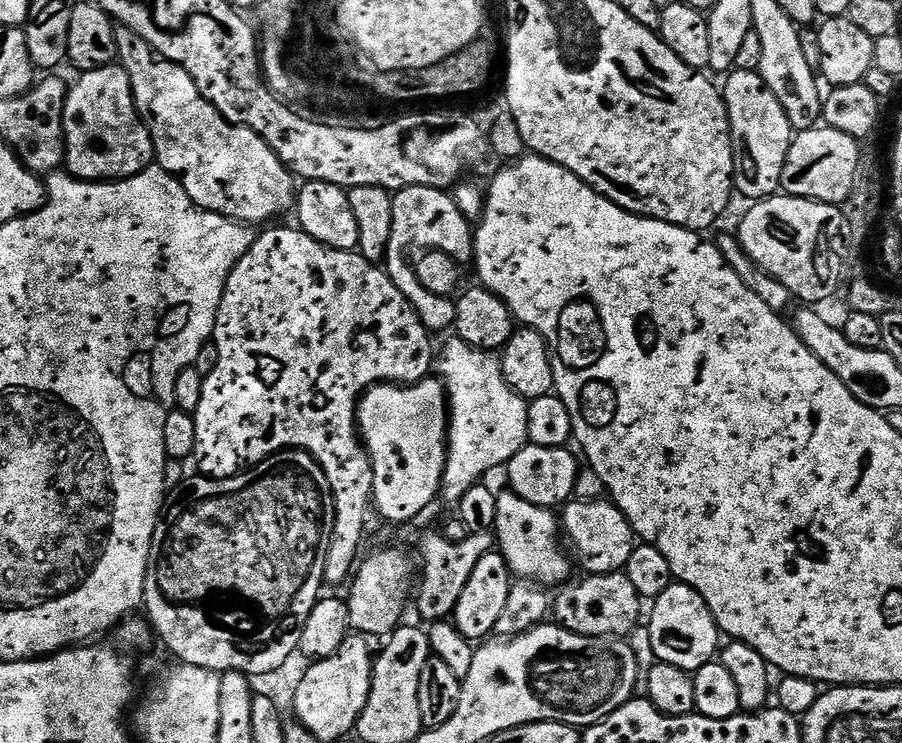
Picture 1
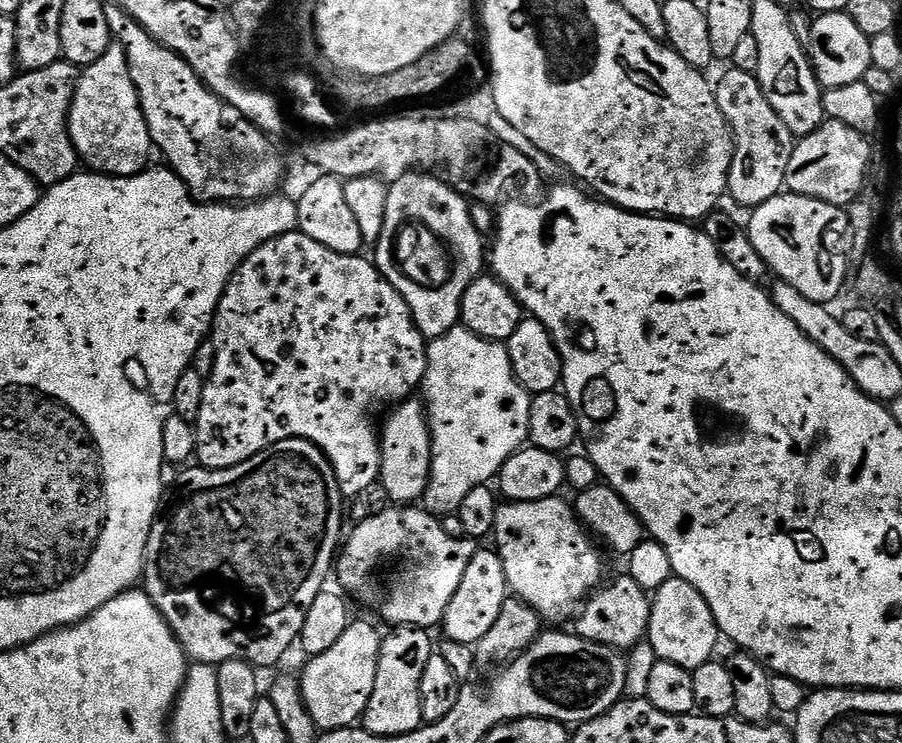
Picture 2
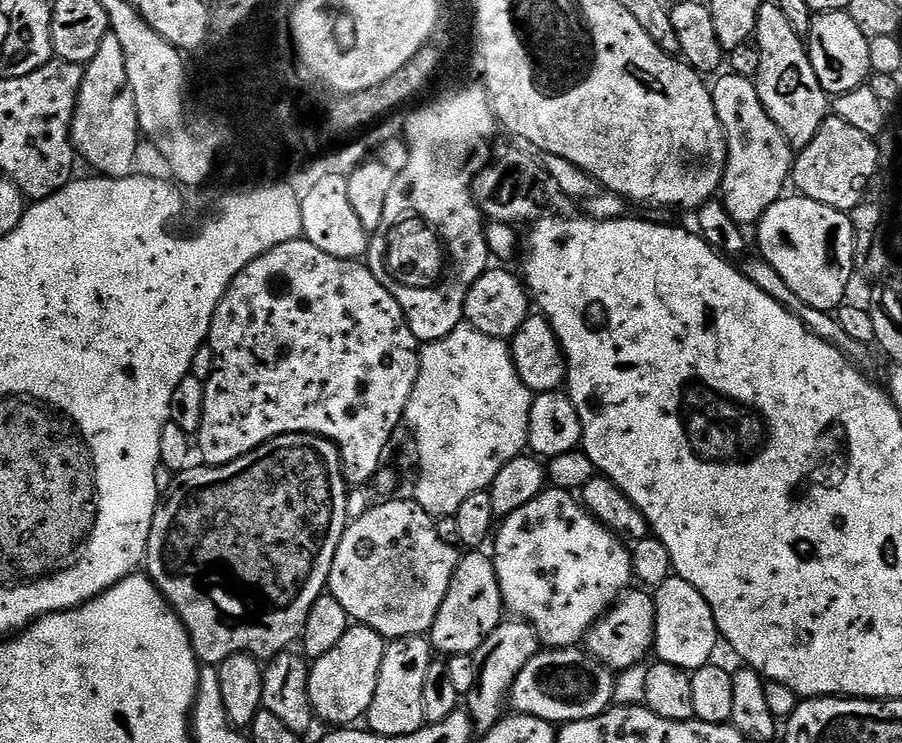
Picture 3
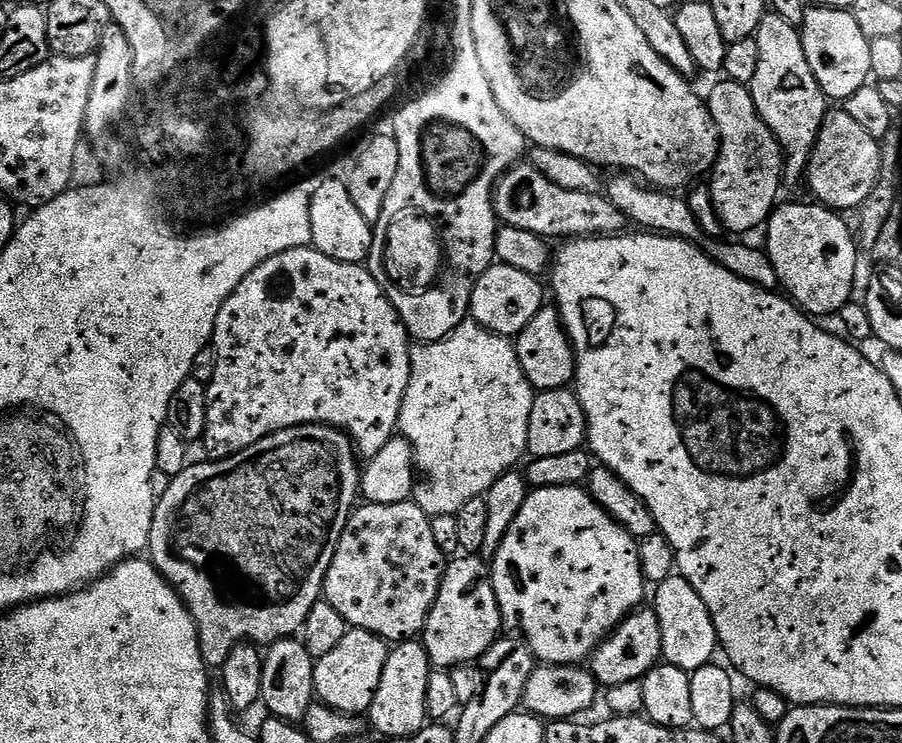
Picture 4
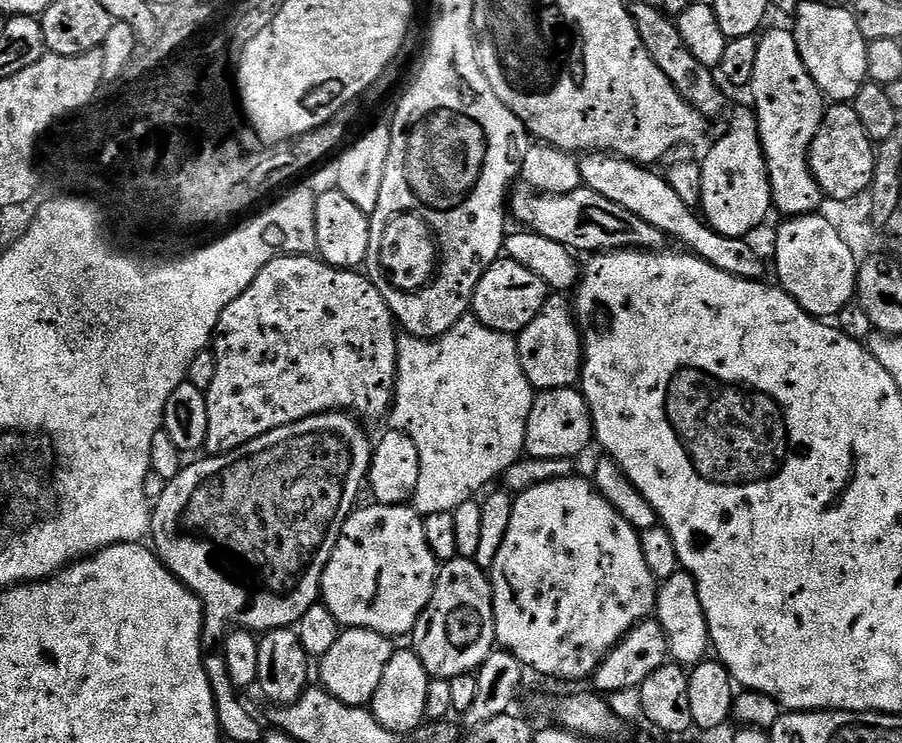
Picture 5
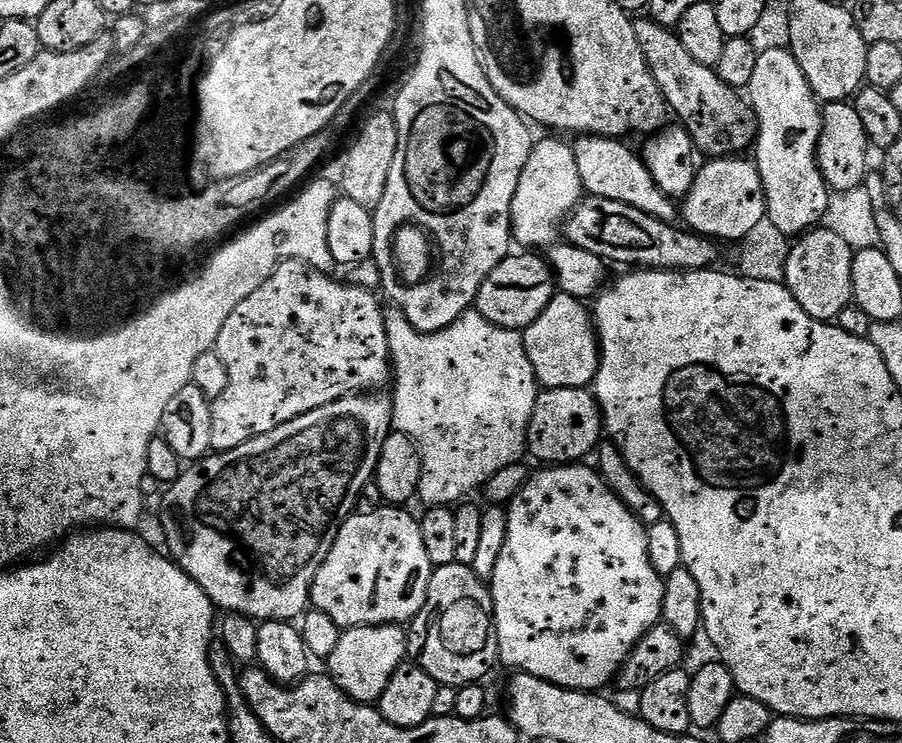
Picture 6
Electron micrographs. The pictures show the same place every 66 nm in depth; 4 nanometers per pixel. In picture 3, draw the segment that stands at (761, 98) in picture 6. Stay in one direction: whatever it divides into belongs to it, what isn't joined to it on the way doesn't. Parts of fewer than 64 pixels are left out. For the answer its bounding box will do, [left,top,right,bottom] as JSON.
[754,2,830,150]

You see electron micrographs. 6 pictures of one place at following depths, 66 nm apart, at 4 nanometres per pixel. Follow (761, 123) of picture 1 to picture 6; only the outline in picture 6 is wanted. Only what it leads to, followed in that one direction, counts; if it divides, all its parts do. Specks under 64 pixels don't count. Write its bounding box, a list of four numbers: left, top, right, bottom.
[682,156,766,242]

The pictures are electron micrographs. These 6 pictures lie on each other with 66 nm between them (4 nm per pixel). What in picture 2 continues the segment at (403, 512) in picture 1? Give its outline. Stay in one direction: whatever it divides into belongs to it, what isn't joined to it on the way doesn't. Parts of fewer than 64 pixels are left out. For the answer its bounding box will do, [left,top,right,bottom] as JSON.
[380,398,432,506]

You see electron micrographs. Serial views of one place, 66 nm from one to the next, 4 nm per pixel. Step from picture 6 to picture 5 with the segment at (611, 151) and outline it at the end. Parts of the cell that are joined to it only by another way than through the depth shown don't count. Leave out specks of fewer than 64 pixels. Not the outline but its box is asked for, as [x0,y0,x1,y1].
[578,152,766,281]

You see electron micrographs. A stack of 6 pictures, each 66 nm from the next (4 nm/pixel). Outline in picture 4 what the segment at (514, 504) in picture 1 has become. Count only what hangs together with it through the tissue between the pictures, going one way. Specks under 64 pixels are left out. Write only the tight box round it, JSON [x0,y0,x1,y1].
[490,486,646,665]

